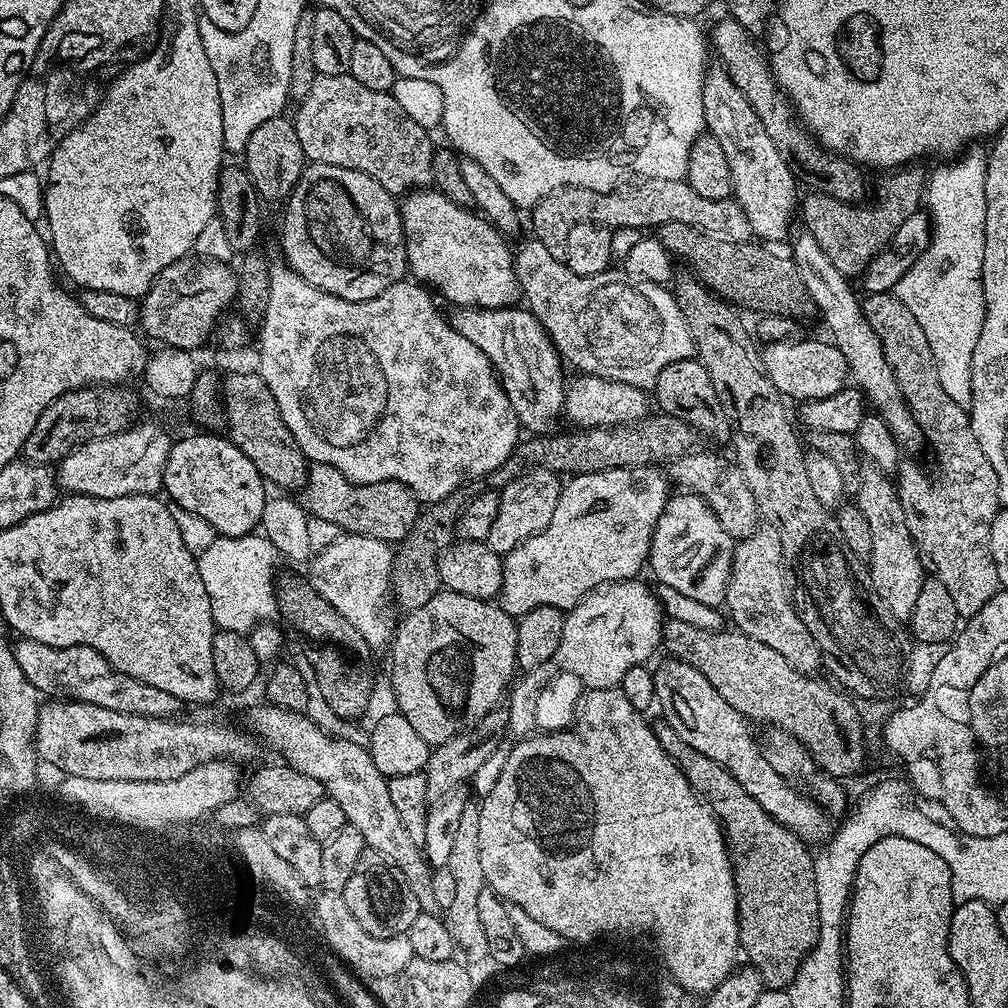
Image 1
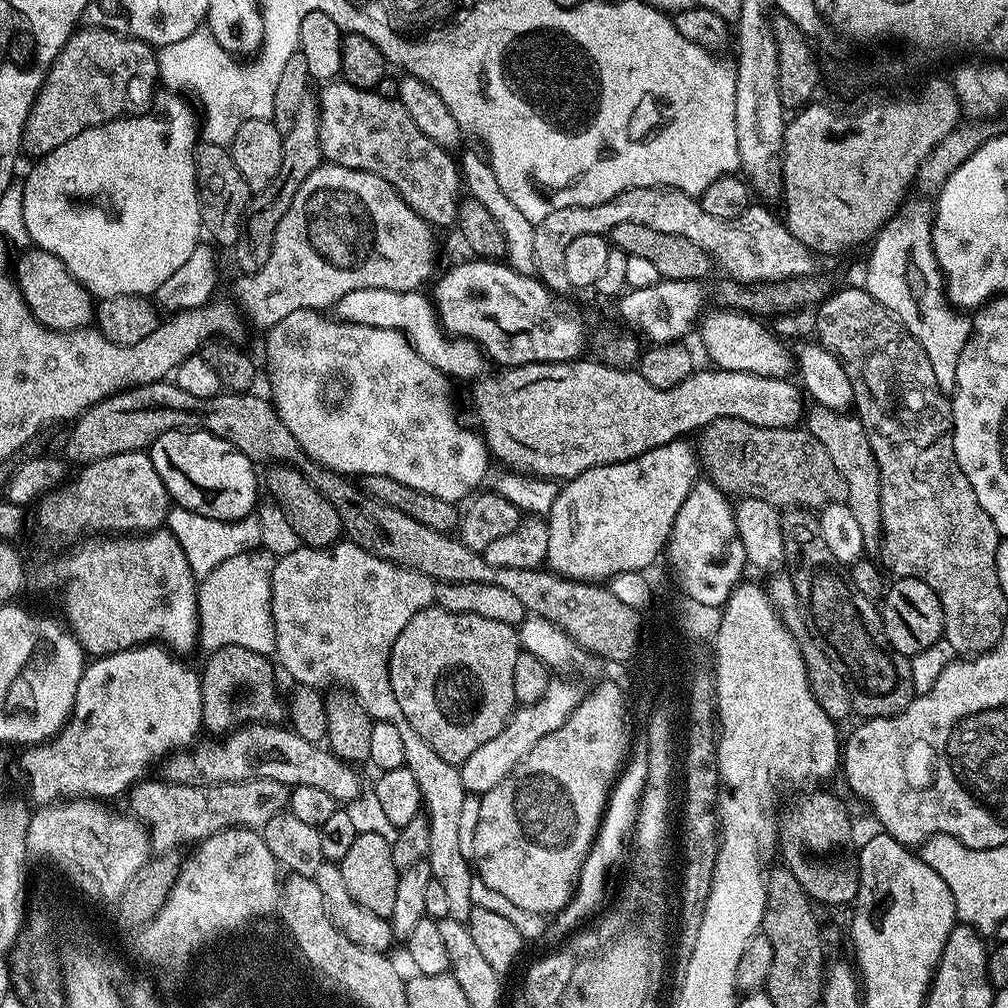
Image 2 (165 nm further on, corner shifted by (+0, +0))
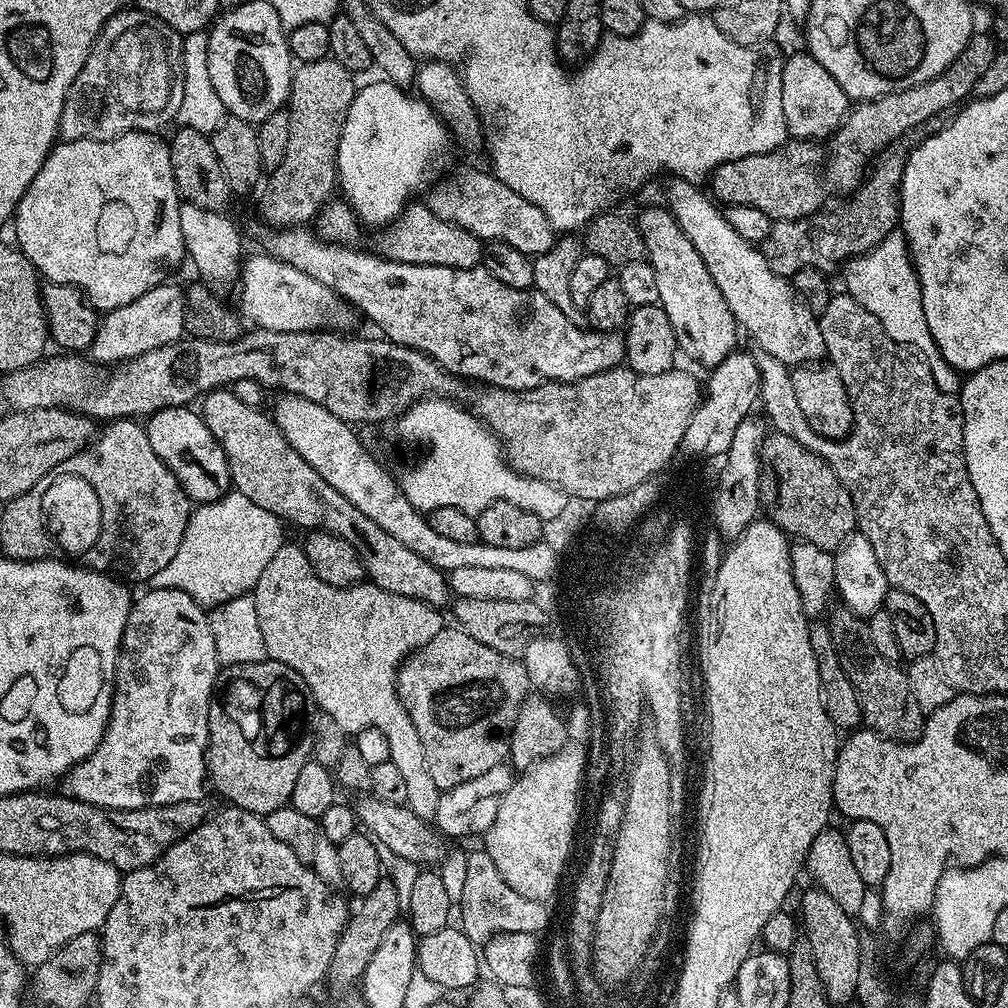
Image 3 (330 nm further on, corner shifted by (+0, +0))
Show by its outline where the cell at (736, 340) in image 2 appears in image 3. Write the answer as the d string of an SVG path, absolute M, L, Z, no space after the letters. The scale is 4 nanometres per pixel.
M667 207L646 209L638 219L638 227L644 238L646 259L654 266L659 305L666 310L670 326L674 326L677 349L700 364L722 363L731 352L737 351L738 325L730 306L726 306L726 298L722 298L722 290L718 290L714 278L710 278L702 254L698 254L694 242L686 238Z

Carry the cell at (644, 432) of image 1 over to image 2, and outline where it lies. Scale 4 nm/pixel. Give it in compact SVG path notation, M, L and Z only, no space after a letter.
M718 418L714 422L710 422L705 428L699 429L700 444L698 443L698 455L703 471L706 473L707 479L713 480L719 488L729 494L739 494L741 497L753 496L754 498L762 498L766 502L770 502L775 508L781 510L819 510L828 504L838 504L848 499L848 491L846 490L846 478L842 478L842 474L838 470L838 466L834 466L834 462L830 458L830 454L826 454L826 446L822 446L822 442L818 442L818 438L814 438L803 427L794 428L771 428L770 426L754 426L745 420L738 418Z

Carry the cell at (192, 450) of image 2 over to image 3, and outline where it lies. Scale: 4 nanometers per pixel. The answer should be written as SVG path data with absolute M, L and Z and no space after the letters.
M188 406L159 408L147 417L146 427L150 446L154 446L154 454L158 454L158 458L162 458L164 465L174 474L174 478L180 483L180 491L187 494L189 501L197 505L215 504L229 491L232 475L228 469L226 454L214 434L210 434L199 411Z

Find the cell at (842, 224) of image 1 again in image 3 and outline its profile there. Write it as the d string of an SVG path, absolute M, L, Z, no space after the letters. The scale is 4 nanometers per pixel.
M973 35L962 54L958 54L958 58L954 58L954 62L950 62L950 66L946 66L942 74L930 78L930 82L879 96L877 100L859 101L836 127L835 132L825 139L792 138L772 152L719 164L710 174L711 195L724 206L758 206L758 210L762 210L762 214L766 214L774 222L797 220L821 211L823 204L820 203L823 200L851 193L860 187L870 165L885 151L884 147L891 140L896 140L899 136L906 135L911 128L926 123L943 108L955 109L961 102L969 99L979 75L989 69L990 62L994 61L998 51L997 41L991 35L988 36Z

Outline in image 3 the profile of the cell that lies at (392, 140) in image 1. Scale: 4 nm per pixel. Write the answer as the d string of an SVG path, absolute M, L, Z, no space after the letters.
M464 168L445 180L439 180L427 189L426 203L428 209L444 222L462 226L462 230L470 230L470 234L480 237L484 242L506 242L514 246L514 250L522 250L522 254L529 258L540 256L556 243L557 233L546 214L542 214L534 202L526 202L522 194L514 194L514 190L510 190L510 186L502 183L491 171Z

